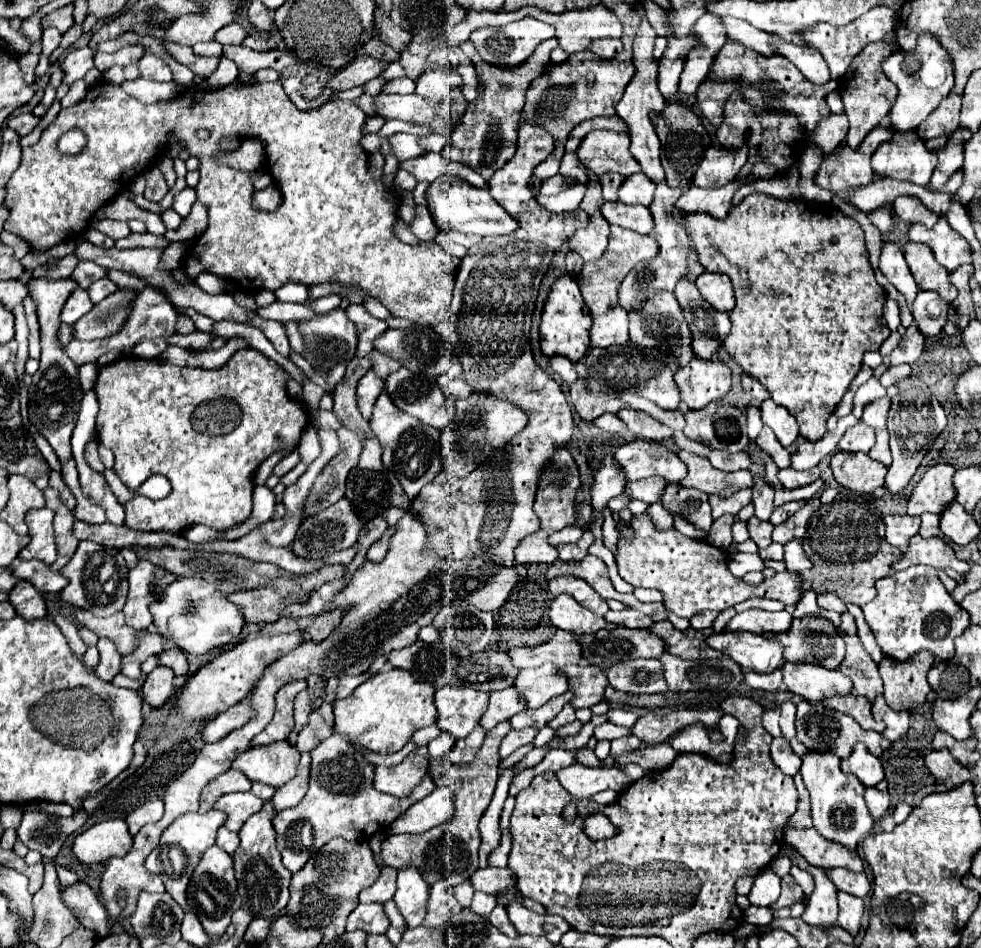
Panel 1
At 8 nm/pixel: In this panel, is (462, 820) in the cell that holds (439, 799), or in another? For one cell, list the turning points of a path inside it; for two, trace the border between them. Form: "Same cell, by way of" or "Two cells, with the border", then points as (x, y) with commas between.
Two cells, with the border (389, 835), (425, 834), (432, 830), (432, 828), (442, 826), (454, 815), (456, 809), (454, 793), (448, 787), (435, 785)

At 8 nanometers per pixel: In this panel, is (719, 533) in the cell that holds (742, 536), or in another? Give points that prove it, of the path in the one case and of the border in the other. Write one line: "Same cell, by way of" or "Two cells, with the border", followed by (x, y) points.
Two cells, with the border (733, 543), (731, 527), (736, 518)

